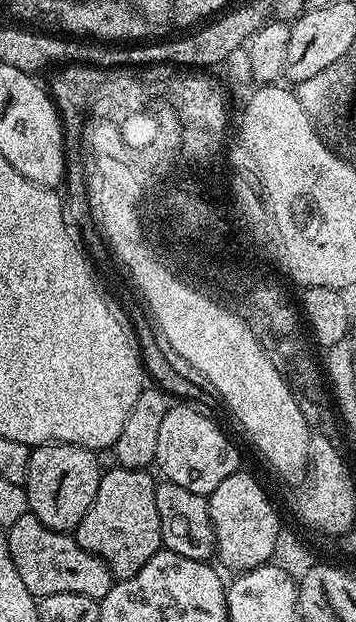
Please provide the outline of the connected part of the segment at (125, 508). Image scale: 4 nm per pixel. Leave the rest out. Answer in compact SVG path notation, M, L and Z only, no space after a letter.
M112 465L109 471L107 468L101 474L98 493L94 493L94 501L90 509L86 509L86 517L82 517L74 532L78 545L82 545L82 549L86 549L90 554L98 556L117 580L134 577L156 553L162 550L162 525L158 521L156 500L157 480L152 479L152 473L148 469L139 471L119 465Z

